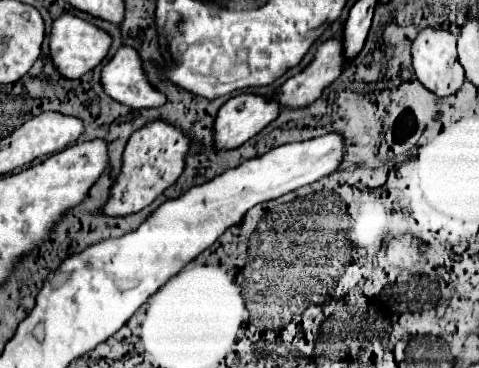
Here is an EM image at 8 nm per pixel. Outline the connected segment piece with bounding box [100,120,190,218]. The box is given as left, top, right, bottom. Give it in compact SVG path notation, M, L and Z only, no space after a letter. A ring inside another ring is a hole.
M162 120L150 122L148 128L144 126L136 130L126 142L120 174L114 178L108 202L100 208L100 212L118 218L140 212L142 208L152 204L154 198L160 196L170 184L174 184L178 176L184 172L184 158L188 154L188 148L190 138L186 138L178 128L164 124Z

